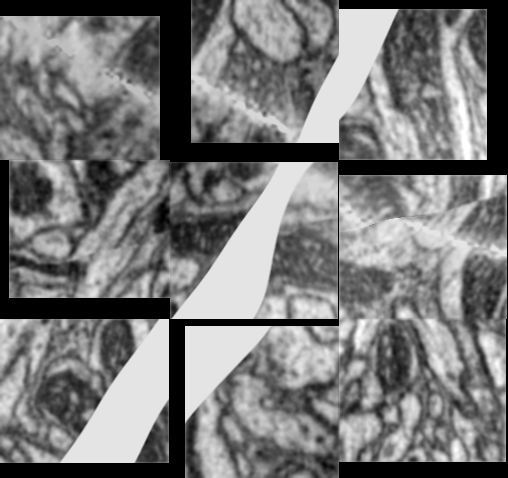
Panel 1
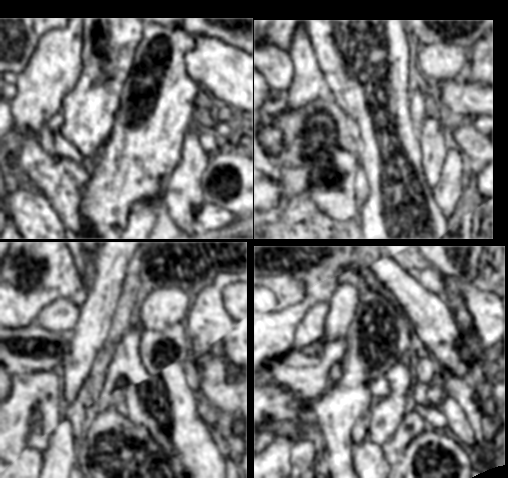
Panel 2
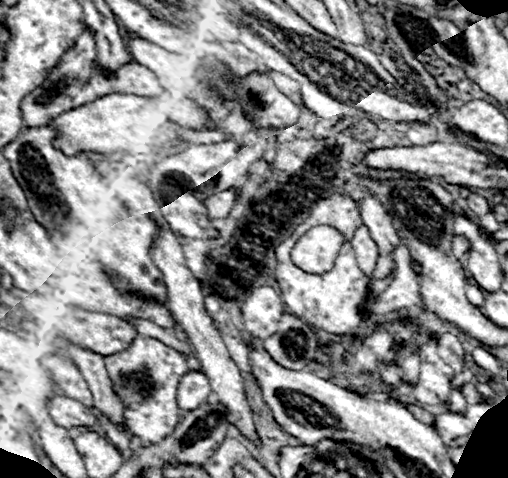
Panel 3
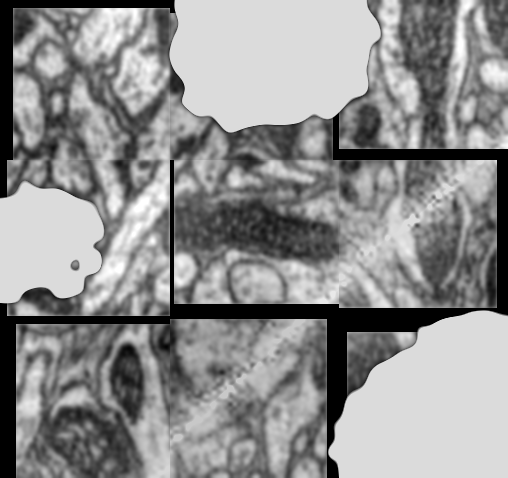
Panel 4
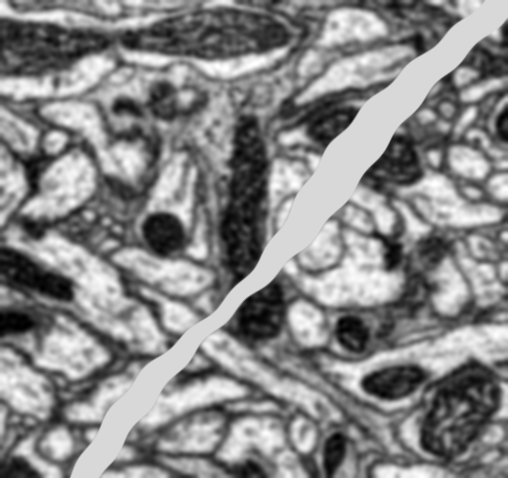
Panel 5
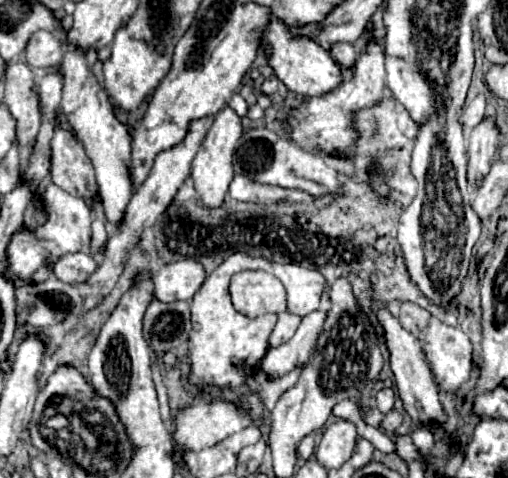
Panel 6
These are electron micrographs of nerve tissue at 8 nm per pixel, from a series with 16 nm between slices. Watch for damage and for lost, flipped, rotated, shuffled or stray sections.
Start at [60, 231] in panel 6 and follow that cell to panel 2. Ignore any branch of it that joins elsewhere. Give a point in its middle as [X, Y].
[38, 270]

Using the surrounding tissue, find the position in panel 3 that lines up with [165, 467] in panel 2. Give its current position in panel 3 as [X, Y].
[366, 455]

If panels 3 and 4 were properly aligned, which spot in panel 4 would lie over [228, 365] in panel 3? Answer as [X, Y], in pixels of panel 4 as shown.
[112, 286]

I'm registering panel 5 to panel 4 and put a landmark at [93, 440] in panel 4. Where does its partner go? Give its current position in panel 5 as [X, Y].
[453, 412]

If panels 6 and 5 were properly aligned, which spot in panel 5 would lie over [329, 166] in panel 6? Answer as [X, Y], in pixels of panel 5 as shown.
[168, 155]

